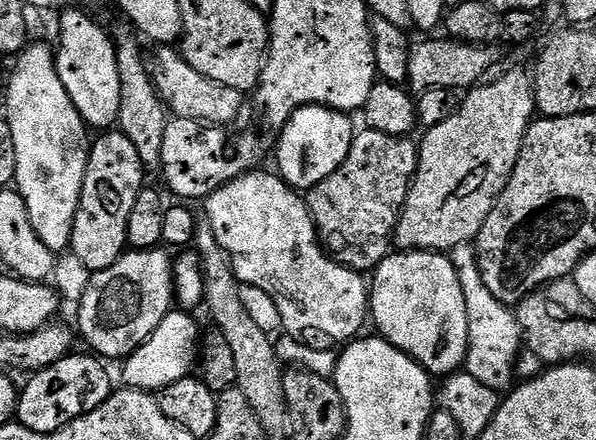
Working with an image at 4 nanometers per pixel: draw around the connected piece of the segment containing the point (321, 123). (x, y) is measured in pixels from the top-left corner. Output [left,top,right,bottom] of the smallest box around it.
[275,106,355,192]

